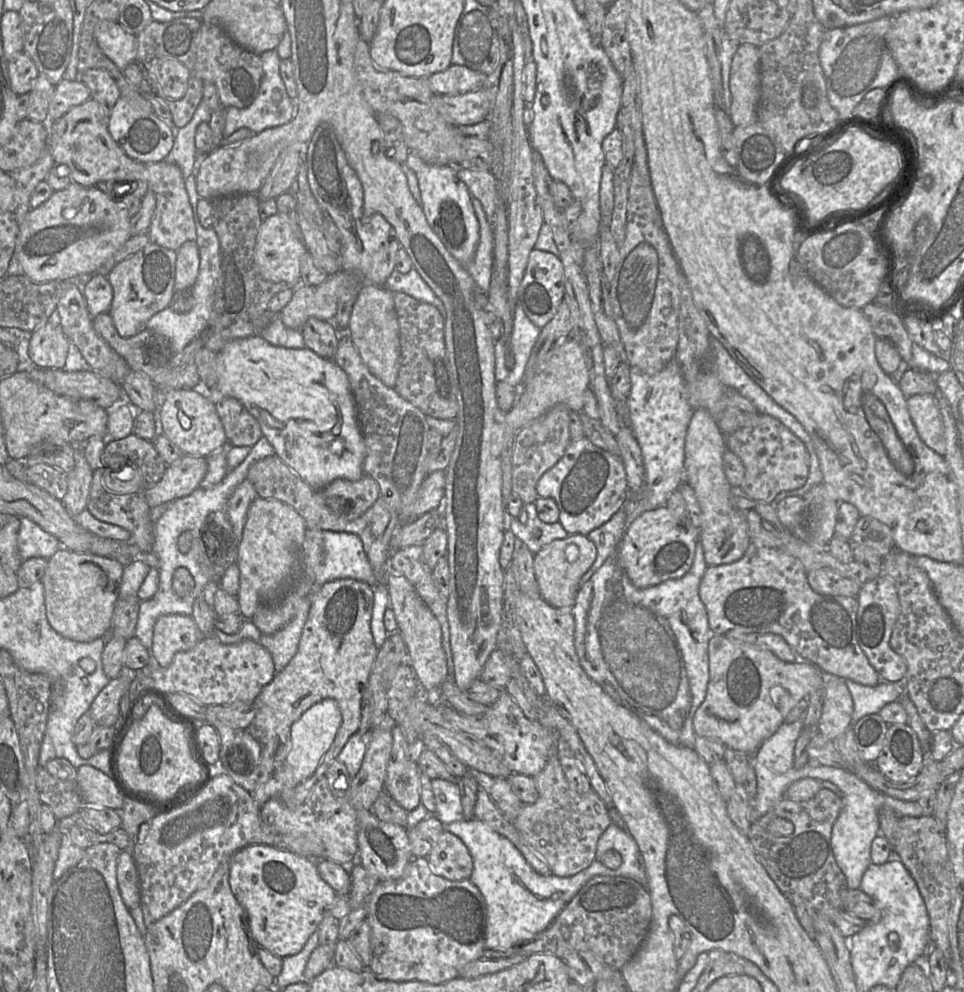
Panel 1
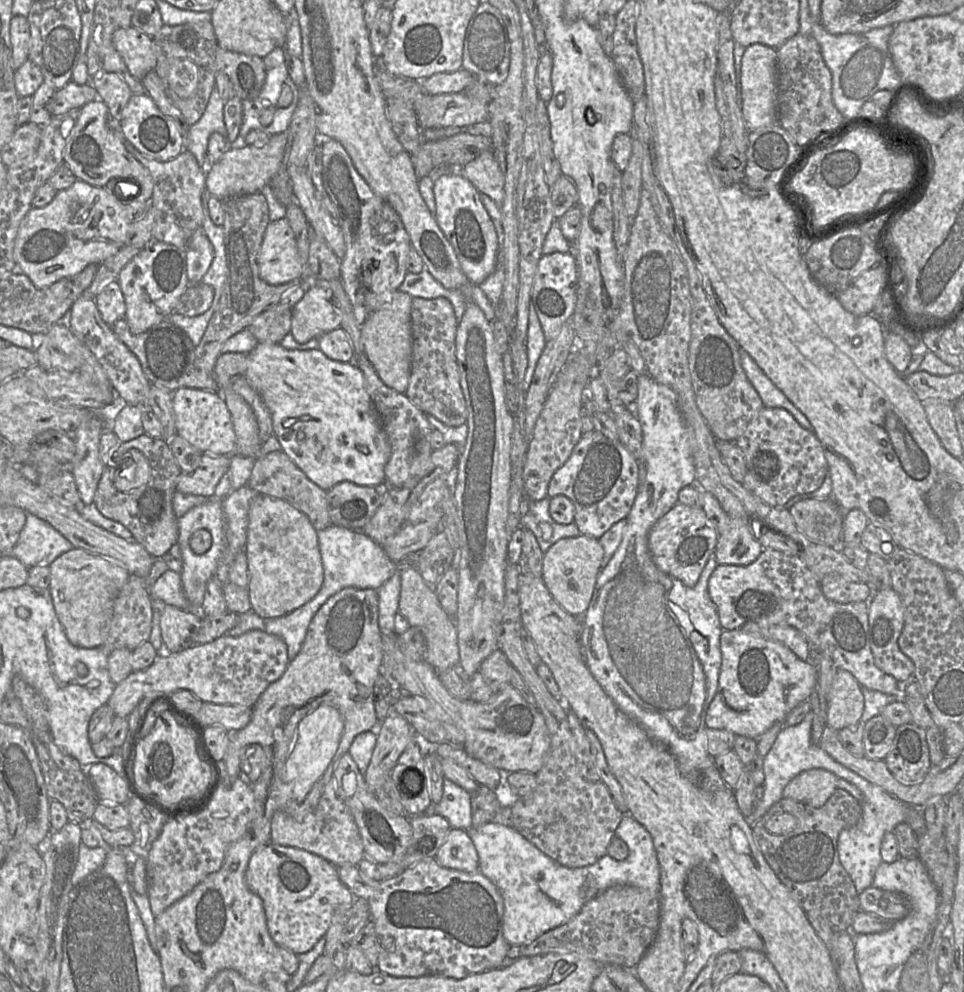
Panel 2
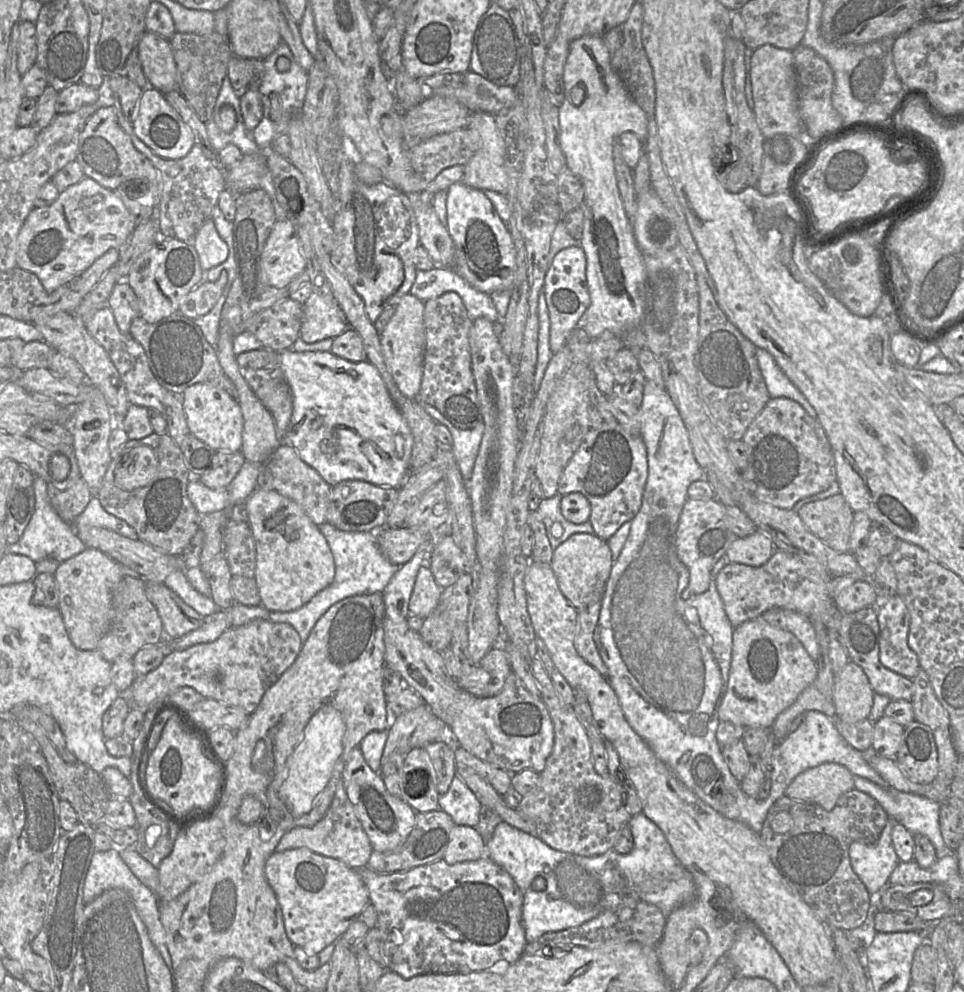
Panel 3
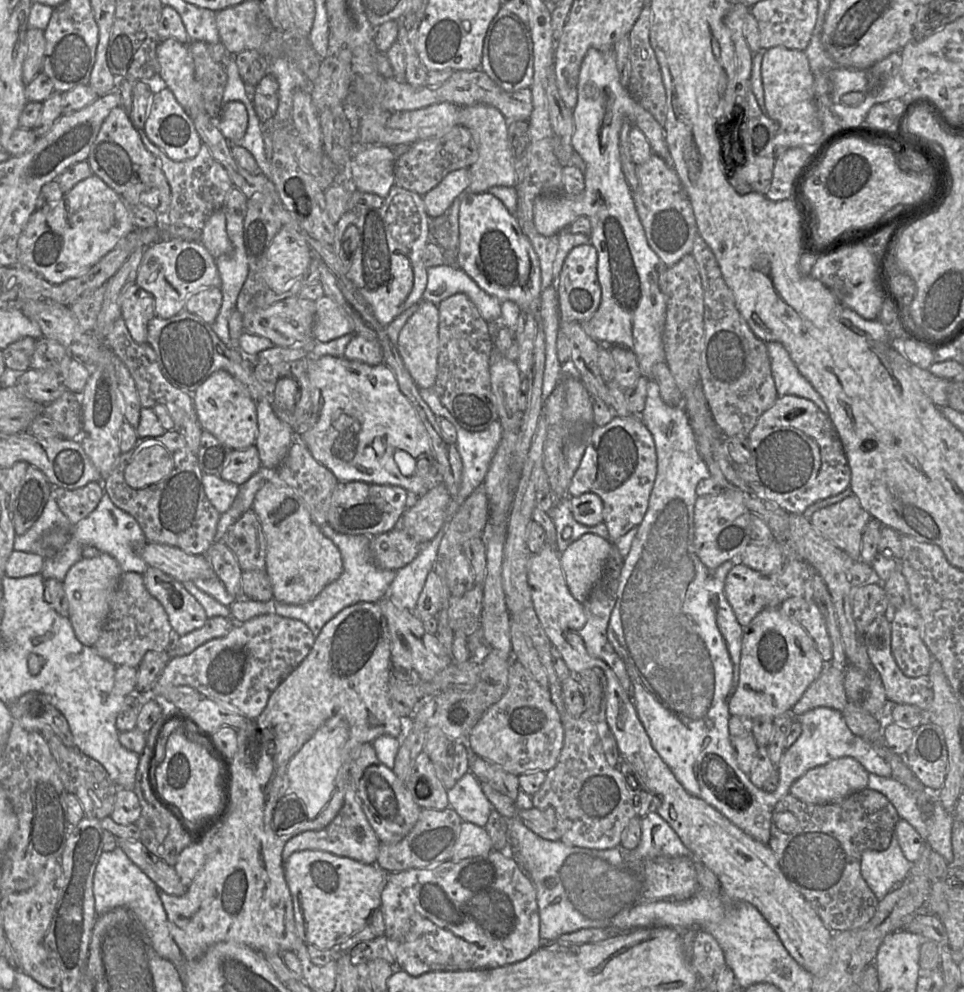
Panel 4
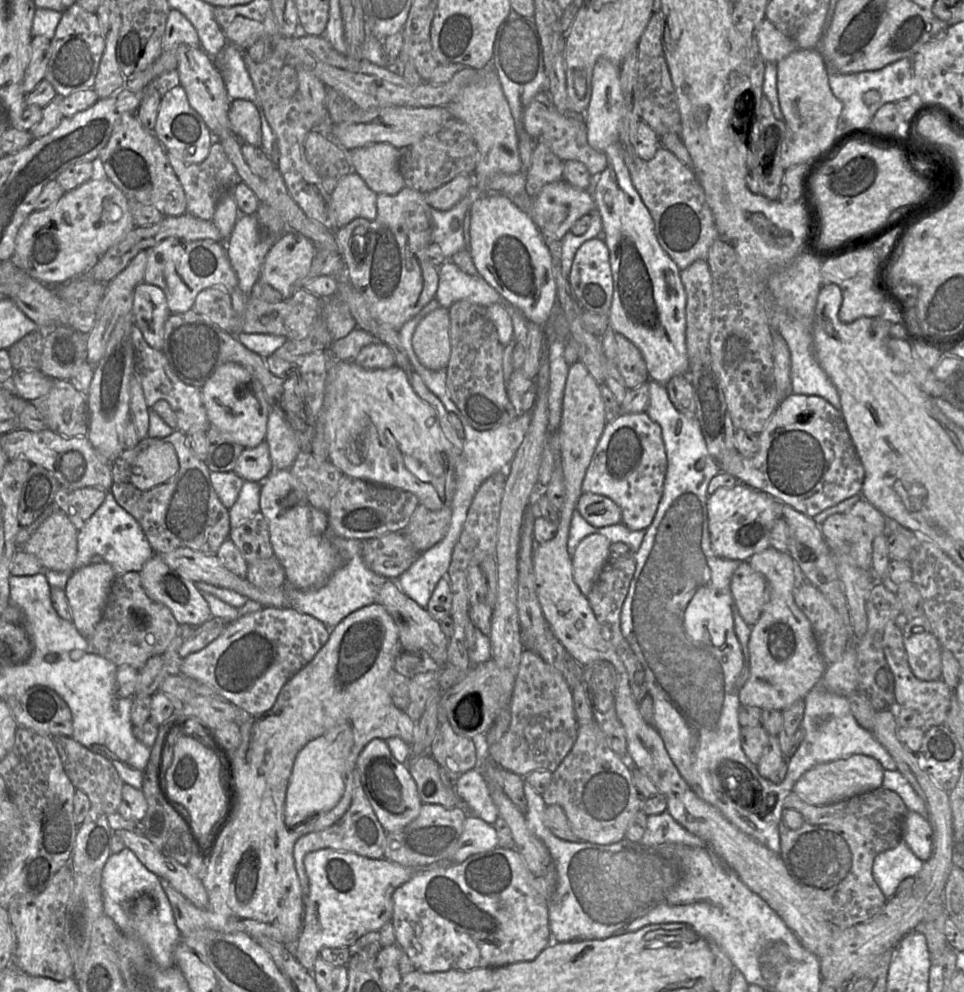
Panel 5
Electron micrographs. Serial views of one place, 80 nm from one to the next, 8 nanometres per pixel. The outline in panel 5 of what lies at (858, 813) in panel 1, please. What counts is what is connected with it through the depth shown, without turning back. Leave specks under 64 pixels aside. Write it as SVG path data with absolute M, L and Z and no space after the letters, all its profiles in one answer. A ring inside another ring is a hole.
M900 841L893 849L875 857L872 873L879 888L889 899L896 894L899 884L904 879L915 877L921 871L923 864L907 844Z

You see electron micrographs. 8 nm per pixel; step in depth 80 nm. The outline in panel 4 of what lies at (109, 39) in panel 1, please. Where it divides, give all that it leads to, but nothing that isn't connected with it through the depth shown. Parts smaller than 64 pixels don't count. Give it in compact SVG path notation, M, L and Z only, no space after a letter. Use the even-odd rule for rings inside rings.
M175 39L160 41L156 49L158 74L188 114L205 113L201 86L195 79L187 44Z

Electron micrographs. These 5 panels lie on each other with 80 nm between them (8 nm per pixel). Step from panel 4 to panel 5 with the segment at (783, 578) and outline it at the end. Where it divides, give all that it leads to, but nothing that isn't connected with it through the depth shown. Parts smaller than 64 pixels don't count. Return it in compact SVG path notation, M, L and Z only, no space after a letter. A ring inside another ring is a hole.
M743 561L733 573L730 590L739 615L752 627L768 601L766 579L754 570L748 561Z

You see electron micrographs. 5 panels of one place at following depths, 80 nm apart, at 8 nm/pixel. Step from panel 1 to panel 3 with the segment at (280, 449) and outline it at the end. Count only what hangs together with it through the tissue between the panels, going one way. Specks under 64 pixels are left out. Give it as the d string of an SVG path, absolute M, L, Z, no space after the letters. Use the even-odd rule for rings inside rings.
M289 349L280 351L278 367L293 399L292 416L282 443L295 448L300 458L331 486L347 480L392 488L400 488L406 483L412 472L409 462L414 438L375 365L368 361L352 362L331 352Z

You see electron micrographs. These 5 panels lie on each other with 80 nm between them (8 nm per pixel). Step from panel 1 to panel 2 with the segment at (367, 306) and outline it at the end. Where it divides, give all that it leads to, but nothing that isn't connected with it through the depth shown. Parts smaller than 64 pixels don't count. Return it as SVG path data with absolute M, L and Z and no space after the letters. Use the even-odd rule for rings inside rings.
M399 290L392 291L389 298L378 309L369 312L361 324L361 342L367 359L388 387L404 395L411 375L412 298Z

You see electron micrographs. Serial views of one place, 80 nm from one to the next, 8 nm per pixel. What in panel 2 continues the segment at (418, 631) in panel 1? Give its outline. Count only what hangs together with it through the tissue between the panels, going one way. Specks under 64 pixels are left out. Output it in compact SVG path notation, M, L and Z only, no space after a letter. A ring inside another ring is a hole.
M399 567L401 589L398 614L404 617L410 627L417 627L422 632L426 649L422 660L430 664L438 674L459 663L457 628L453 618L449 617L439 604L434 587L424 581L415 567Z

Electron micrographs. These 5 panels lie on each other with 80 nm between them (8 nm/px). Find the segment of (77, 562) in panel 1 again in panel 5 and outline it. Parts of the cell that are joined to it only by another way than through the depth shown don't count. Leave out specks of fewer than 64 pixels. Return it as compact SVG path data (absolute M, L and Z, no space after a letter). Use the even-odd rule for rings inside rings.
M105 561L72 571L64 592L72 612L71 622L83 637L88 639L94 633L116 577Z

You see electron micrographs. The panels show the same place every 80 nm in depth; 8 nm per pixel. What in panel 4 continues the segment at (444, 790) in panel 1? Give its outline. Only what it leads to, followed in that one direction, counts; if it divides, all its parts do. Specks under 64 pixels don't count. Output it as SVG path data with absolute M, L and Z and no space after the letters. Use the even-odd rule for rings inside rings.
M470 771L465 773L456 784L447 791L449 807L463 822L484 827L493 811L481 789L481 782Z

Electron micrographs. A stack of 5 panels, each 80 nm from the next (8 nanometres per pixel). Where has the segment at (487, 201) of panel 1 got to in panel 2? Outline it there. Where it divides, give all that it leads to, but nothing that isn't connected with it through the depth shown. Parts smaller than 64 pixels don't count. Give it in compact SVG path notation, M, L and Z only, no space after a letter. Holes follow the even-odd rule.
M492 149L481 153L477 158L462 166L459 173L479 191L497 204L504 197L504 181Z

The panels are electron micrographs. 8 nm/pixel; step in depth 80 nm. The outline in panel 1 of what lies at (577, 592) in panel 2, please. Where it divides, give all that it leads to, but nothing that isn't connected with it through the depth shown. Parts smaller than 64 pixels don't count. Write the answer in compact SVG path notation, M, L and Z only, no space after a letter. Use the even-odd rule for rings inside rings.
M573 534L544 546L534 559L535 578L540 595L558 609L571 609L580 588L582 576L597 557L595 544L584 534Z

